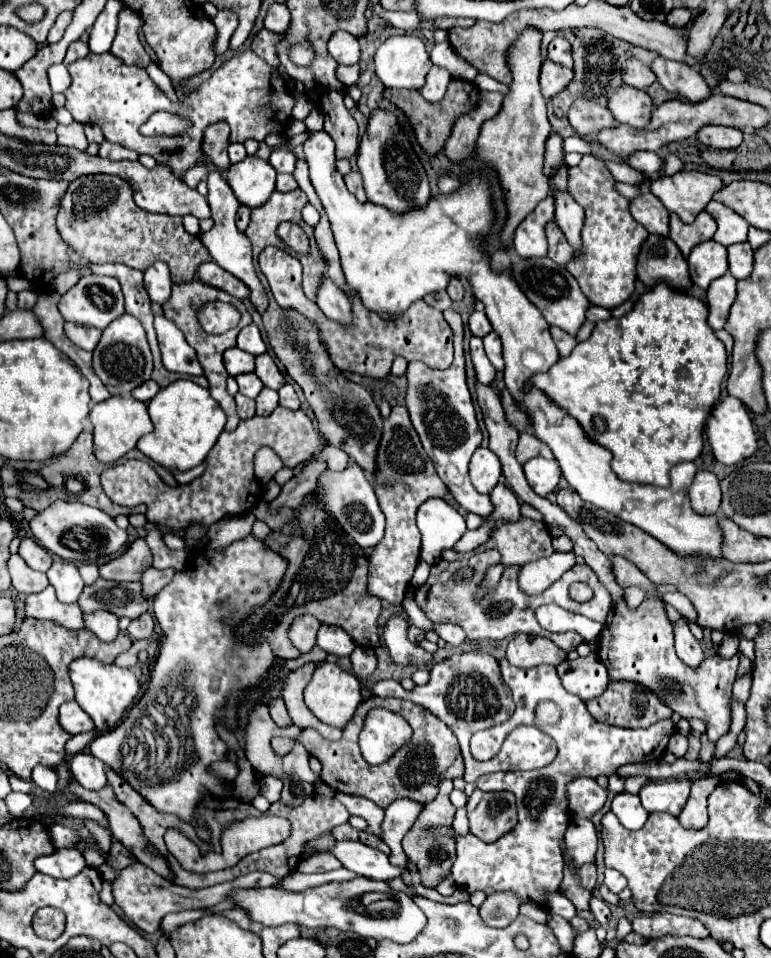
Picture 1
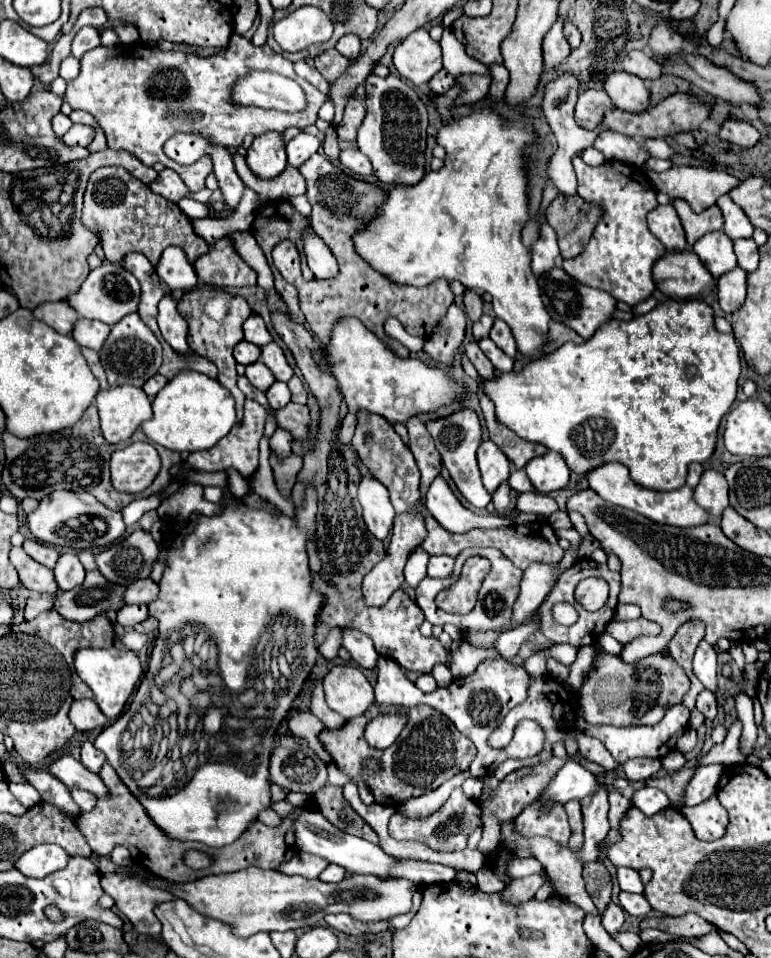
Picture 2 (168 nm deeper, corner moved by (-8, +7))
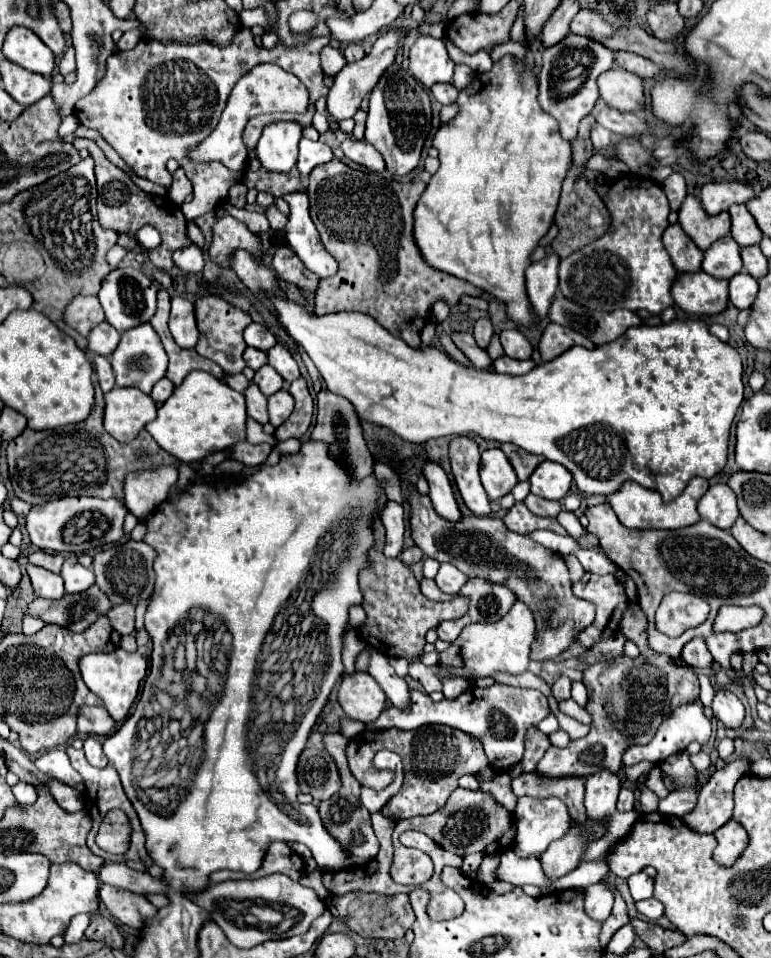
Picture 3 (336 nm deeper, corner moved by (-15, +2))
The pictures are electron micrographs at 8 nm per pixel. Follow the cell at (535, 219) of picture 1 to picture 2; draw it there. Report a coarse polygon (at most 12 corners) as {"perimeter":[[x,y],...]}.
{"perimeter":[[542,225],[532,245],[532,273],[548,273],[558,257],[556,233]]}

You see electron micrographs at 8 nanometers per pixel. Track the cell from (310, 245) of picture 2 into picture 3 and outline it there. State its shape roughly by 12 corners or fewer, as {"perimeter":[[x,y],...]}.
{"perimeter":[[287,194],[291,216],[285,242],[319,278],[335,276],[325,250],[309,218],[307,194]]}

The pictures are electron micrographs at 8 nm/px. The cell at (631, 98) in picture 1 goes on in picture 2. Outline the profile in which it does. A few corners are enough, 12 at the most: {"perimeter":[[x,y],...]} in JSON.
{"perimeter":[[626,71],[604,81],[612,103],[630,113],[650,105],[646,83]]}

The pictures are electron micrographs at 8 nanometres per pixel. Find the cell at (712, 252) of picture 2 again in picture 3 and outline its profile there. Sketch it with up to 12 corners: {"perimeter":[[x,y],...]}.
{"perimeter":[[719,238],[705,252],[703,270],[733,278],[743,270],[739,246]]}

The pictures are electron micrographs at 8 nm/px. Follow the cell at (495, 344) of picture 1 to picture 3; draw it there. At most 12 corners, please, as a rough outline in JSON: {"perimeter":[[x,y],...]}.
{"perimeter":[[503,330],[509,358],[531,358],[531,344],[519,330]]}

